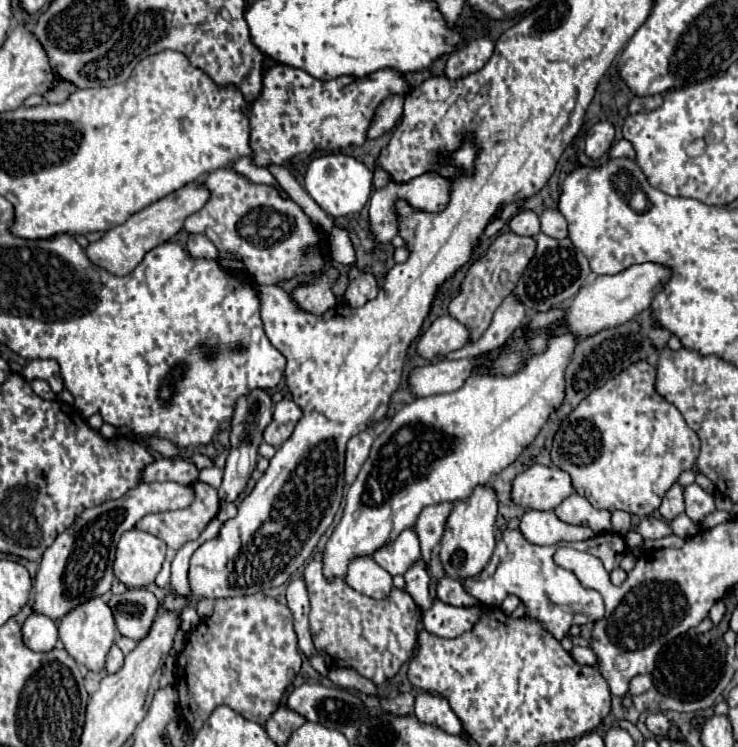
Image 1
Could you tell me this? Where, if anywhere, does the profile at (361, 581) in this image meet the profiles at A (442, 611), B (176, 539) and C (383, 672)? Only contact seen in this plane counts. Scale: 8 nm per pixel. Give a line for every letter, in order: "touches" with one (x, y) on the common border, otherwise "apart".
A: apart
B: apart
C: touches (365, 594)

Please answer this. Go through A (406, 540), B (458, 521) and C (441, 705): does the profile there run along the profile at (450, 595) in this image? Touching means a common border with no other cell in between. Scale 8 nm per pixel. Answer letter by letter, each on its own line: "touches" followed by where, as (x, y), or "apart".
A: apart
B: touches (454, 578)
C: apart

